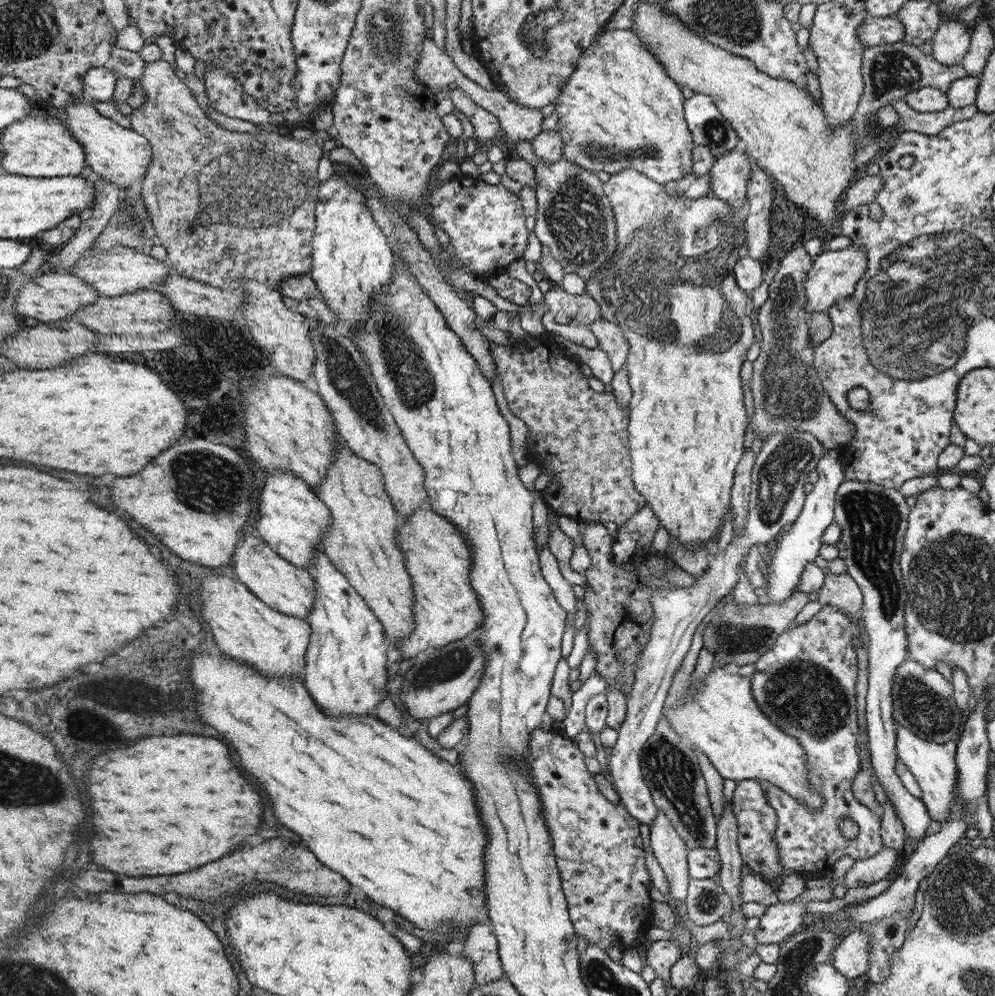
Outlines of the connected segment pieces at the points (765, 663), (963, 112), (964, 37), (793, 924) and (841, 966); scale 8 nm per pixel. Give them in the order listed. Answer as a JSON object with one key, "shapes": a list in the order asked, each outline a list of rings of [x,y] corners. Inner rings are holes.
{"shapes":[[[[834,605],[824,606],[816,615],[814,615],[807,622],[796,625],[791,629],[786,629],[780,637],[777,638],[776,644],[769,650],[764,656],[760,657],[756,662],[756,672],[750,677],[752,679],[753,697],[761,707],[769,719],[775,723],[776,726],[782,727],[788,734],[791,734],[794,738],[797,738],[799,745],[804,747],[807,758],[809,759],[809,781],[810,786],[814,790],[820,791],[820,794],[824,796],[825,805],[822,809],[814,809],[806,807],[806,804],[802,804],[801,800],[794,799],[794,796],[787,794],[782,788],[776,787],[772,782],[769,782],[768,788],[765,792],[766,799],[769,800],[770,806],[777,812],[777,833],[774,834],[774,838],[777,840],[778,854],[781,856],[781,866],[785,868],[786,873],[803,873],[812,872],[813,874],[821,874],[821,876],[831,876],[834,872],[834,864],[845,856],[850,856],[854,860],[867,860],[874,857],[876,854],[882,851],[882,835],[881,835],[881,818],[874,814],[873,810],[870,810],[864,804],[856,798],[853,792],[853,778],[860,772],[862,762],[858,750],[856,750],[856,742],[858,742],[858,718],[856,718],[856,692],[854,692],[854,686],[856,686],[856,678],[858,678],[858,656],[856,656],[856,650],[852,644],[852,640],[858,642],[860,638],[861,628],[865,629],[865,622],[862,620],[862,614],[860,612],[860,619],[857,620],[857,624],[847,615],[842,609],[835,607]],[[850,817],[856,825],[859,827],[858,837],[854,840],[846,840],[840,832],[840,819]]],[[[895,100],[890,106],[896,110],[904,130],[930,136],[940,134],[947,126],[968,120],[979,112],[976,104],[969,104],[962,108],[947,107],[939,112],[916,112],[907,106],[904,100]]],[[[958,20],[948,21],[936,29],[932,56],[944,66],[960,62],[971,43],[971,26]]],[[[792,899],[770,905],[759,918],[754,937],[759,944],[782,943],[800,927],[806,916],[808,901]]],[[[849,933],[839,941],[830,963],[847,979],[858,978],[869,969],[870,949],[871,941],[868,934]]]]}

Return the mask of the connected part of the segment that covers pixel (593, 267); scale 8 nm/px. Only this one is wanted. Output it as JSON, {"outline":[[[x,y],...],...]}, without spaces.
{"outline":[[[518,141],[515,155],[529,162],[537,182],[537,215],[534,234],[550,248],[550,255],[564,268],[565,274],[580,275],[588,282],[617,247],[615,215],[608,197],[604,194],[603,183],[595,172],[590,172],[575,162],[548,164],[537,159],[533,141]]]}

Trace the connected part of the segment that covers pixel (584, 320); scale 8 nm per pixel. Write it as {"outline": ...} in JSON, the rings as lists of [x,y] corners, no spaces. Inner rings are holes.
{"outline":[[[559,285],[544,294],[544,300],[539,305],[531,303],[526,306],[530,306],[530,310],[538,316],[550,311],[555,315],[567,315],[579,325],[588,325],[603,319],[600,306],[593,297],[587,293],[570,294]]]}

